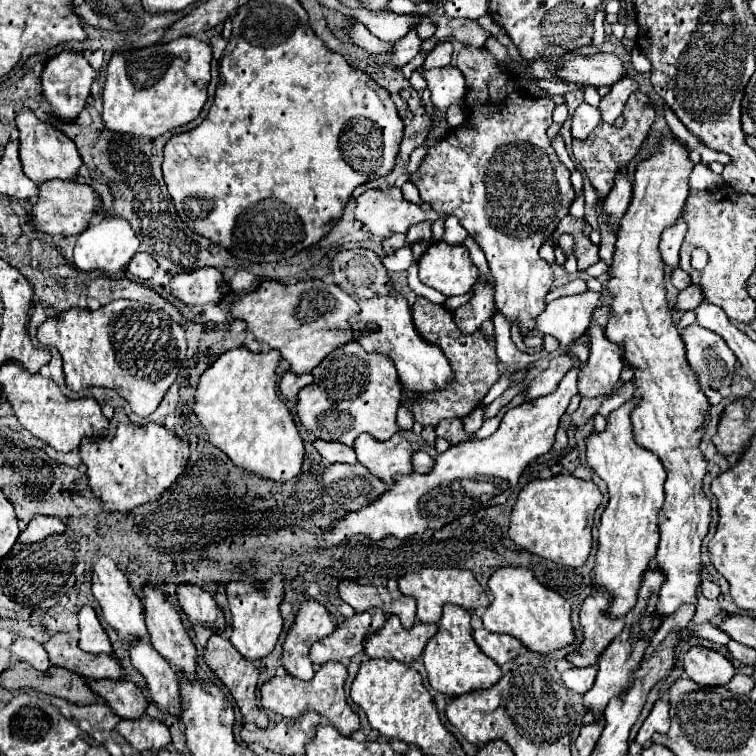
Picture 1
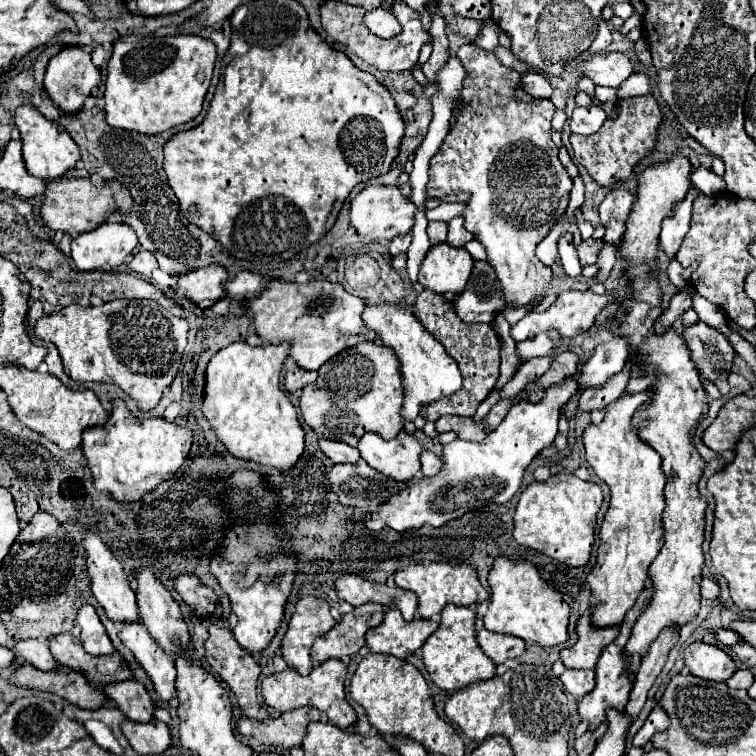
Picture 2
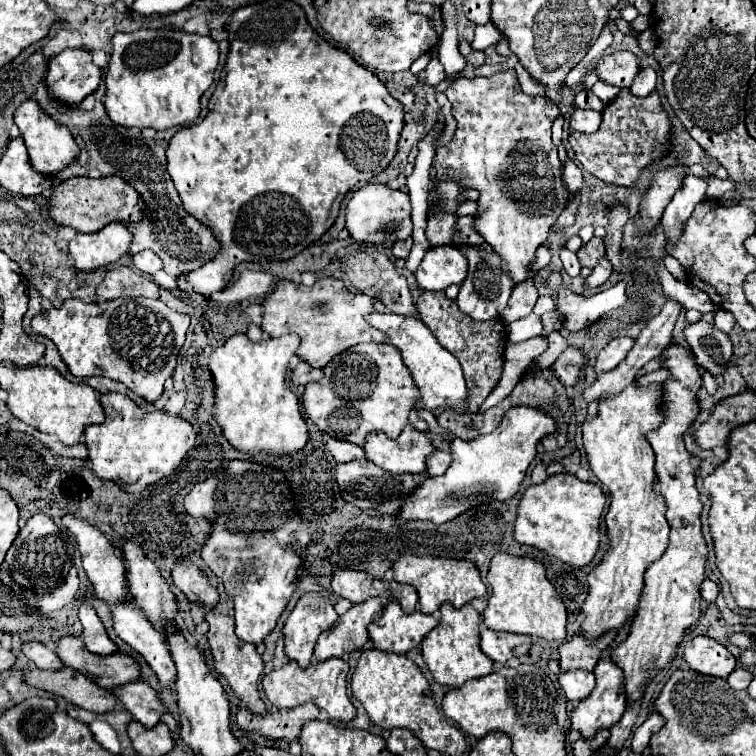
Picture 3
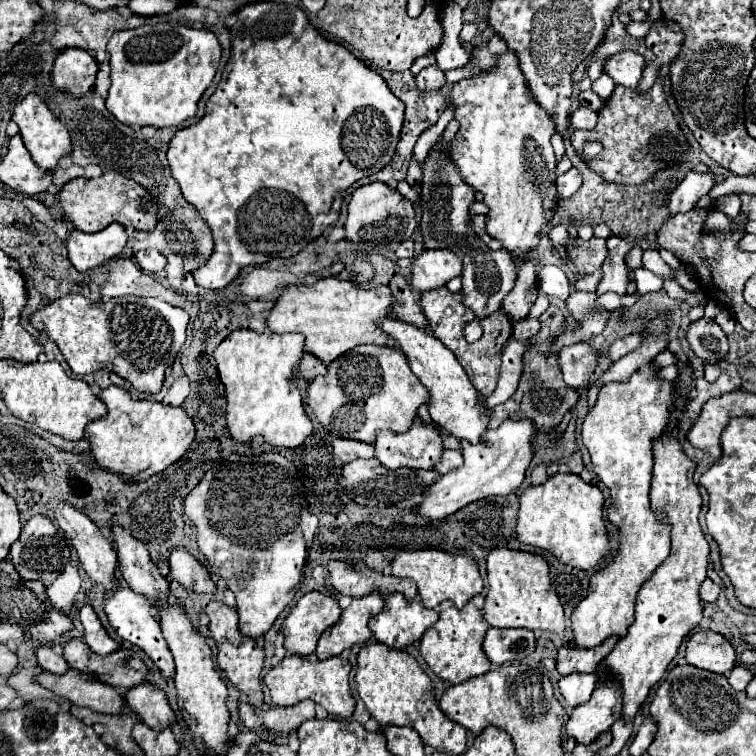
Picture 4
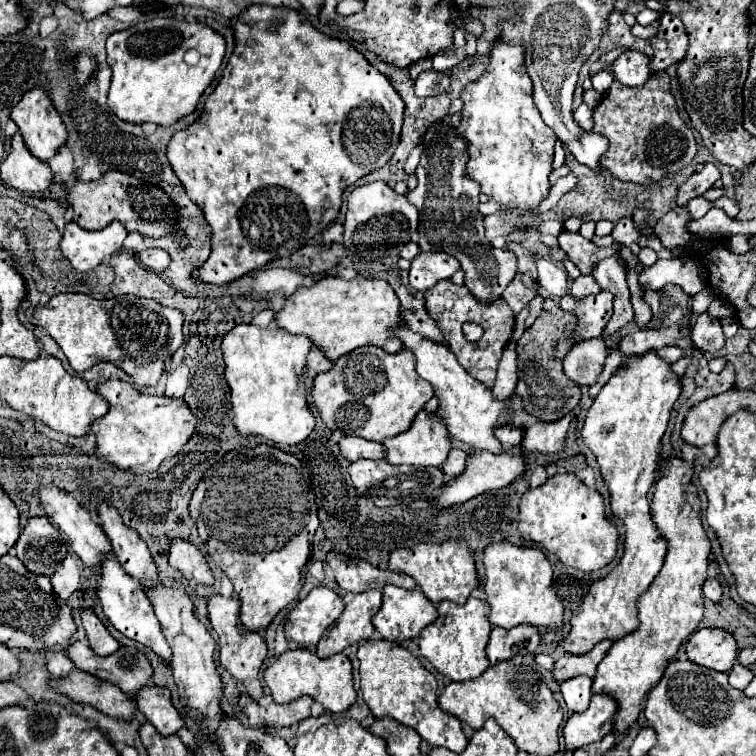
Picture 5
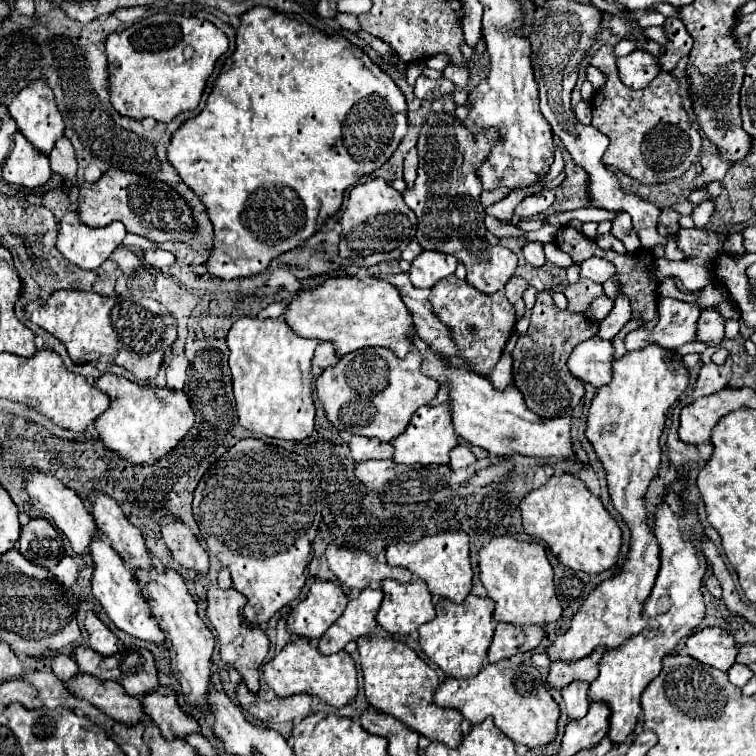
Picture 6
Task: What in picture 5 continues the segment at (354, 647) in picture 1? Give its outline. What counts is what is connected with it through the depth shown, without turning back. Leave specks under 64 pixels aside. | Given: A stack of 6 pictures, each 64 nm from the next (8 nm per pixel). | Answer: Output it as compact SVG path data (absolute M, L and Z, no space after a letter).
M368 590L358 594L350 604L346 604L342 616L336 620L328 632L324 632L322 640L316 646L316 654L320 658L328 658L332 654L342 652L346 646L366 640L374 634L372 616L380 610L382 604L382 592L380 590Z

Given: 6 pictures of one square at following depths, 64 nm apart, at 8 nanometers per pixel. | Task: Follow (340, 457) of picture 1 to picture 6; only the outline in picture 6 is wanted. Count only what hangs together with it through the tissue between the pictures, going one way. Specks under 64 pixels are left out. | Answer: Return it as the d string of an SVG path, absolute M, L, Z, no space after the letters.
M352 436L350 438L350 452L356 462L372 460L372 458L392 458L394 446L390 442L382 442L378 438L366 438L366 436Z

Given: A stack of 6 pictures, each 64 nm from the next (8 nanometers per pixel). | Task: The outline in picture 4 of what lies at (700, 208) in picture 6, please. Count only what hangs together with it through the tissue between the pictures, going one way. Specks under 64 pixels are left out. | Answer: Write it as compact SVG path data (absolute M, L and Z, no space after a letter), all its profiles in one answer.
M734 193L719 198L716 204L720 204L720 210L731 219L735 218L741 211L741 200Z

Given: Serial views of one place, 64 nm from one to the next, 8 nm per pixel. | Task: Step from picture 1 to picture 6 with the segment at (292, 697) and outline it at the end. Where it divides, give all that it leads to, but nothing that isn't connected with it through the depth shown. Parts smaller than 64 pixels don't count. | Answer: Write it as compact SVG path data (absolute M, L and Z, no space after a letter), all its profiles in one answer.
M304 636L290 640L276 656L270 660L264 668L264 680L266 684L276 692L276 696L292 696L292 694L312 694L318 696L320 700L332 704L332 706L344 706L348 704L350 698L356 696L358 686L356 686L356 664L352 656L342 650L330 656L324 656L310 644L310 640Z

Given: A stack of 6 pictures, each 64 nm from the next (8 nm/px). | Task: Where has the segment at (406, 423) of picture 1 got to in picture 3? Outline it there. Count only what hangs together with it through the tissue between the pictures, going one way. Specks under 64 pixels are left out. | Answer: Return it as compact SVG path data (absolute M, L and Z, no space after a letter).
M372 312L368 314L368 324L382 330L390 342L402 352L404 364L408 366L416 386L420 388L420 400L416 402L416 408L430 410L434 416L440 416L444 410L458 412L458 414L470 414L468 410L468 386L464 382L462 366L456 360L454 354L450 354L440 342L434 338L430 328L420 322L418 318L402 318L396 314L380 314Z

